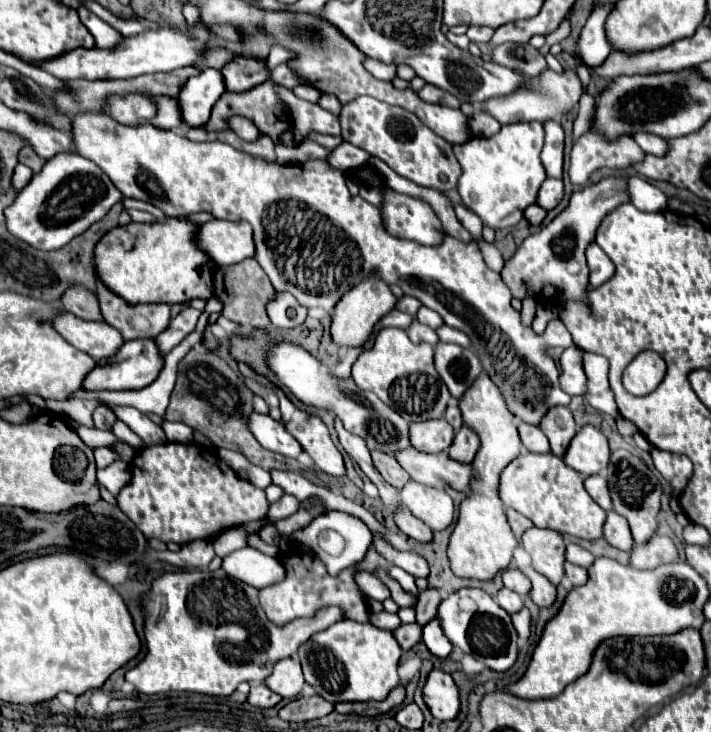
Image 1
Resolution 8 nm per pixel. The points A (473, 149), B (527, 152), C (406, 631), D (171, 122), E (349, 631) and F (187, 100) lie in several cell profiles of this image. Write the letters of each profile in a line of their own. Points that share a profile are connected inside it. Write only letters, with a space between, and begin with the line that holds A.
A B
C
D
E
F

